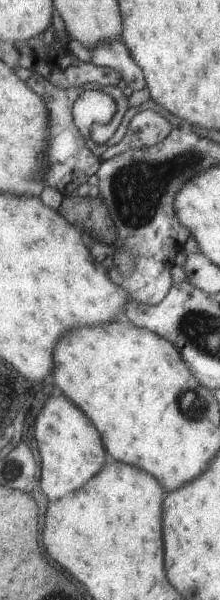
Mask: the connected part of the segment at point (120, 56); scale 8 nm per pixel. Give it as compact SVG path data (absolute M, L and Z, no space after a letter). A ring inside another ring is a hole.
M111 39L109 43L97 43L97 47L93 47L90 54L90 63L102 64L117 71L133 92L146 87L141 69L133 62L120 39Z

